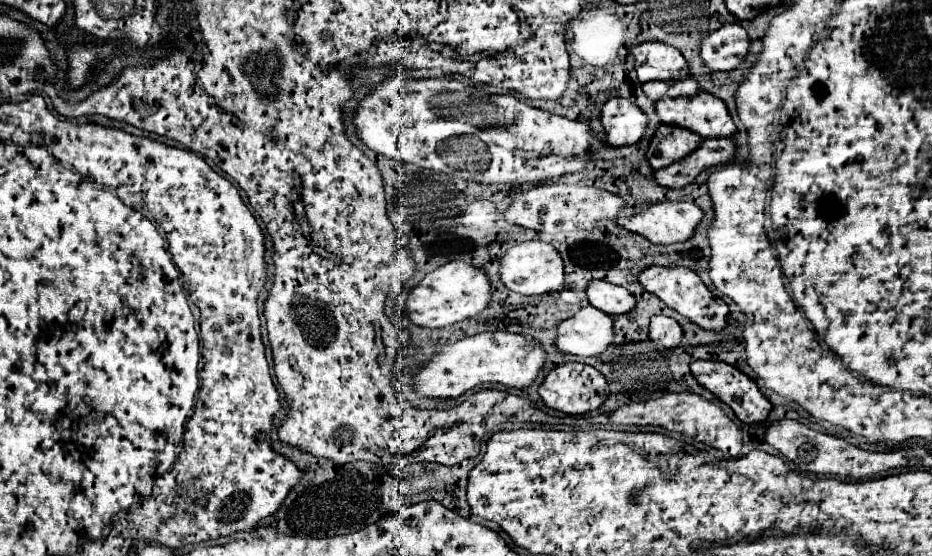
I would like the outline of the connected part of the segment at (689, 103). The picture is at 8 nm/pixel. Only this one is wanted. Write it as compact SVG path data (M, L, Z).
M703 89L691 99L661 97L657 101L657 113L661 123L685 127L701 135L703 139L707 137L721 139L721 137L731 137L733 133L737 133L737 127L727 111L727 105L719 97Z

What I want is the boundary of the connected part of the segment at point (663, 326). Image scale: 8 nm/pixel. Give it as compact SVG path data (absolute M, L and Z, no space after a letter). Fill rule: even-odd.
M657 315L651 319L649 339L657 345L663 345L663 347L675 347L683 341L683 329L675 319L665 317L665 315Z

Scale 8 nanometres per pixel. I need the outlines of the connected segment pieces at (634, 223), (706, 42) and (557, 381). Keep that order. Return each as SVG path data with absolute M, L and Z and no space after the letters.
M685 201L657 203L633 215L631 219L617 219L621 227L643 235L655 245L675 245L689 241L701 221L703 209Z
M729 23L707 35L701 43L701 57L713 71L733 71L749 55L751 39L741 23Z
M565 363L555 369L551 369L545 375L545 381L539 387L539 395L543 397L545 405L557 411L563 411L567 415L581 415L587 411L595 411L601 407L609 395L609 383L607 379L591 365L585 363Z

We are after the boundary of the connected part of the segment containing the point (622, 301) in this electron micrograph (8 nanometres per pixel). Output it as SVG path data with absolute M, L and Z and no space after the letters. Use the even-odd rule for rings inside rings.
M591 281L587 287L587 299L593 307L609 315L629 313L637 305L635 295L631 295L627 289L619 285L605 283L605 281Z

